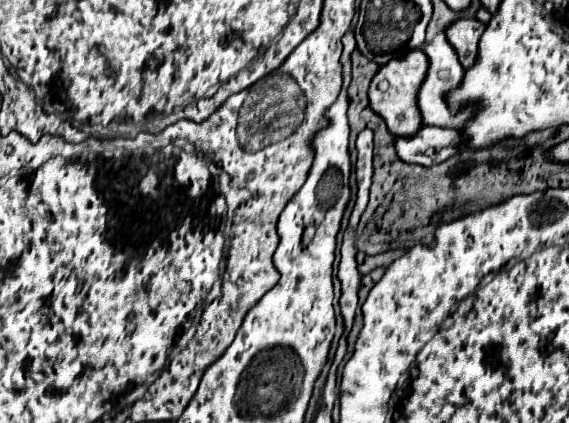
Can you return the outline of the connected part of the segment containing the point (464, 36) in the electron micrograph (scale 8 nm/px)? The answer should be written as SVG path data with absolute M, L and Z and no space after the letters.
M458 19L448 27L446 37L450 45L456 49L458 59L464 69L470 69L478 57L478 41L484 33L486 25L478 19Z

